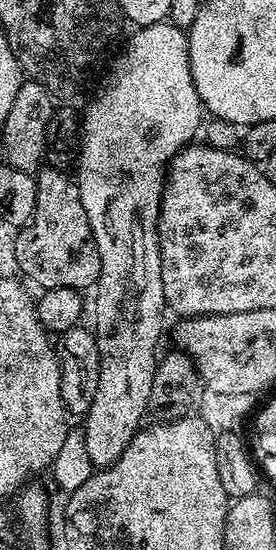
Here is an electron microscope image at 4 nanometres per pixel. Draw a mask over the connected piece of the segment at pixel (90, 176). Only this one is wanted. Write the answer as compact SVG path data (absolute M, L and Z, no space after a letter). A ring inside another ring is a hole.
M158 22L152 26L140 26L134 31L135 35L128 40L128 50L115 62L115 67L107 74L107 83L99 90L99 95L87 106L87 111L81 114L81 145L77 159L77 185L81 204L85 204L85 216L89 216L89 228L95 237L97 252L101 256L101 272L99 280L94 287L95 293L95 326L93 333L97 340L97 352L99 353L99 383L97 384L97 396L93 396L93 404L85 416L87 427L82 427L85 438L85 448L89 452L89 459L95 468L111 466L129 448L129 444L144 425L143 417L148 417L151 405L151 393L153 392L153 376L157 359L160 357L159 337L163 334L163 314L168 313L167 301L165 300L165 284L161 284L161 248L159 247L159 208L163 204L163 188L167 184L167 171L171 161L183 151L183 147L192 145L191 138L200 133L201 123L205 118L203 103L199 101L197 88L191 75L189 64L189 48L187 47L187 34L181 28L177 28L172 22Z

